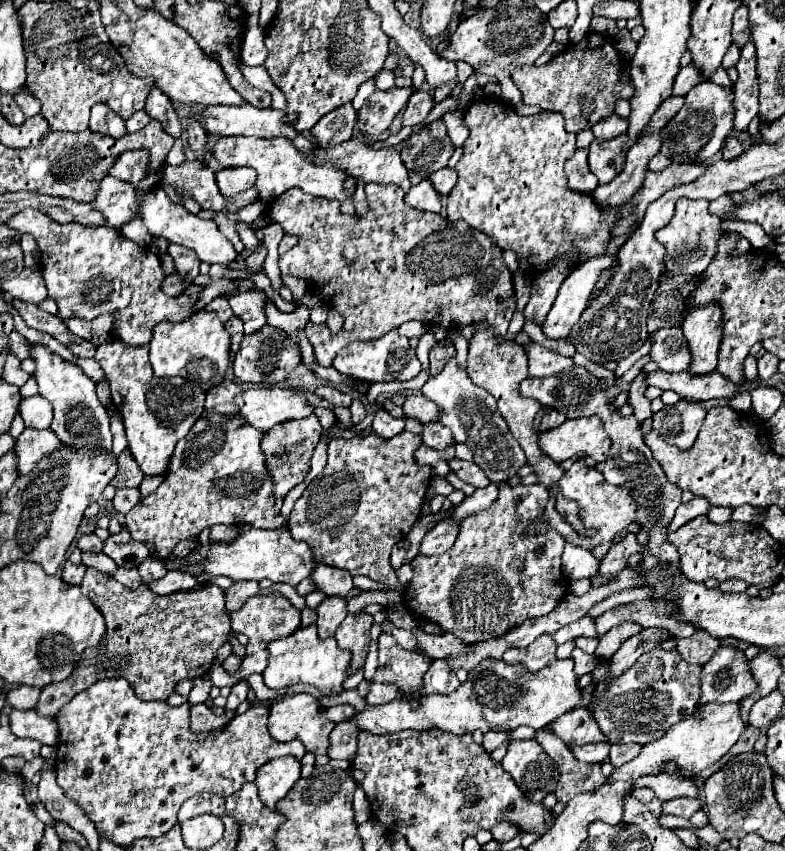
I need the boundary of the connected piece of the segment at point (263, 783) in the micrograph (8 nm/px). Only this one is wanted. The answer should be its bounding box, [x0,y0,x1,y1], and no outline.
[255,756,301,810]

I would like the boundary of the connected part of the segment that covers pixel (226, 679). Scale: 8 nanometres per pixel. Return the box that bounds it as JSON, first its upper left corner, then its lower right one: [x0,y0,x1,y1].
[209,664,235,688]

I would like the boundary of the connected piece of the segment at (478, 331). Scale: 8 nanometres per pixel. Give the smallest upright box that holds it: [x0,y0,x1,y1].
[467,324,563,488]

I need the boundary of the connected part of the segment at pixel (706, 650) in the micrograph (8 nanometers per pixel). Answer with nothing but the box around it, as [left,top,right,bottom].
[669,630,719,664]

